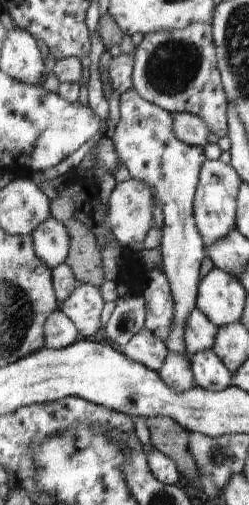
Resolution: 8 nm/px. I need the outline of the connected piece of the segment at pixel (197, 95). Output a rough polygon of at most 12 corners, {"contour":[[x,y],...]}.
{"contour":[[209,22],[143,36],[133,89],[229,133]]}

